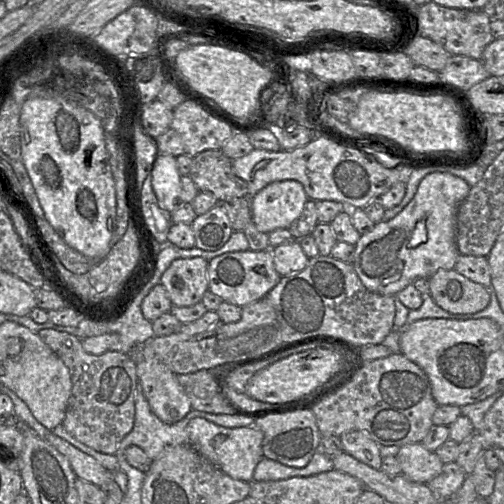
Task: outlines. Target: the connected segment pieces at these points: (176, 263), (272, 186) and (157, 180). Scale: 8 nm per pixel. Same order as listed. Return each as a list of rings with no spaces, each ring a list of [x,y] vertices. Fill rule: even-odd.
[[[201,257],[174,260],[163,272],[160,284],[164,286],[173,306],[188,307],[201,302],[208,290],[208,261]]]
[[[272,182],[250,197],[252,222],[260,232],[267,234],[276,229],[289,229],[300,217],[307,200],[300,182]]]
[[[158,154],[150,173],[153,191],[160,206],[172,212],[182,203],[181,175],[176,164],[176,157]]]

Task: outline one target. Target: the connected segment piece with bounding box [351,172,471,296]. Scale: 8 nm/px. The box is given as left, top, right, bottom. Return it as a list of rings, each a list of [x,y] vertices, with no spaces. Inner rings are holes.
[[[433,172],[426,175],[418,185],[413,199],[389,221],[375,223],[374,228],[361,235],[354,245],[352,266],[365,288],[373,293],[395,296],[417,279],[429,279],[439,269],[454,269],[459,251],[456,245],[457,212],[467,197],[471,186],[462,178],[447,172]]]

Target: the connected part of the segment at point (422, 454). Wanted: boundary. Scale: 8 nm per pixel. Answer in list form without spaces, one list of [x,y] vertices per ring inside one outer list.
[[[422,443],[401,446],[396,458],[402,475],[415,483],[427,484],[441,473],[444,465],[435,451],[429,451]]]

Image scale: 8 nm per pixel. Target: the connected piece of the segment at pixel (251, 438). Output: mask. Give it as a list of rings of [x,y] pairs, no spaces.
[[[193,418],[187,425],[189,445],[233,479],[251,482],[255,467],[263,458],[263,432],[254,426],[226,428],[204,418]]]

